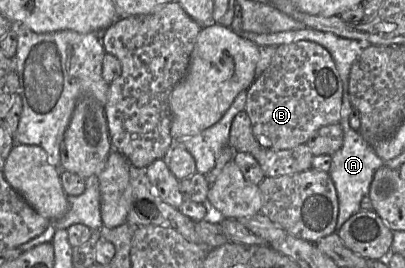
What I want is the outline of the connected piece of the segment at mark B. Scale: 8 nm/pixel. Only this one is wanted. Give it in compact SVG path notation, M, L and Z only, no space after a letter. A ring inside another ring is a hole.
M308 40L277 46L267 69L247 89L245 111L257 142L271 150L307 143L322 126L340 122L343 82L329 51Z

